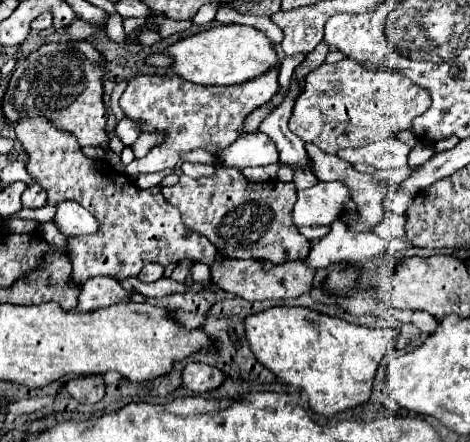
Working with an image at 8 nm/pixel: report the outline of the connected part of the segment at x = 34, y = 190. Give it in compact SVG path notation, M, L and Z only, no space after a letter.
M31 184L23 196L21 196L21 202L23 202L23 208L41 208L45 206L45 190L39 186L39 184Z

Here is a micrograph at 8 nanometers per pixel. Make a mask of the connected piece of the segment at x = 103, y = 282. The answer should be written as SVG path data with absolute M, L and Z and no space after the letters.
M91 278L85 286L81 286L77 312L93 312L119 302L131 302L131 292L125 290L115 278Z

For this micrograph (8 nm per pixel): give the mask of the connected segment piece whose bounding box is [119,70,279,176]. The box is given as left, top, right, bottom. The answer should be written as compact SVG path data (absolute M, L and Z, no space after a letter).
M269 70L269 74L261 74L261 78L253 78L253 82L243 82L241 86L199 86L187 82L179 76L137 76L133 78L119 104L125 116L133 120L143 120L143 130L147 132L165 132L167 140L153 148L145 158L133 160L125 166L129 176L175 170L181 166L179 152L183 150L217 150L225 148L239 136L239 128L243 126L249 112L267 104L279 88L277 82L279 70Z

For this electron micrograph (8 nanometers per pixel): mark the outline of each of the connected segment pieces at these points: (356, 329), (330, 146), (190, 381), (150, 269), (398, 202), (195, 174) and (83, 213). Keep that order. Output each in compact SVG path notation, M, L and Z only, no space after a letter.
M275 306L249 314L243 328L259 364L283 382L305 390L311 410L323 416L333 416L369 400L377 364L395 340L391 328L365 328L301 306Z
M345 58L337 64L321 64L319 68L311 70L307 74L307 88L299 94L299 98L295 102L293 116L289 120L289 128L305 142L313 142L323 152L335 154L337 150L361 148L361 146L379 142L383 138L395 136L401 130L407 130L411 120L429 108L429 102L431 102L429 92L419 88L417 84L413 84L409 78L405 78L397 72L391 72L391 70L371 72L371 70L363 68L361 64L357 64L355 60Z
M189 362L183 368L183 386L193 392L207 392L217 388L223 382L223 372L201 362Z
M147 264L143 266L141 274L137 276L141 282L145 284L151 284L151 282L157 282L159 278L163 278L163 266L157 266L157 264Z
M389 192L387 196L385 196L385 208L389 210L389 212L395 212L395 214L403 214L405 210L407 210L407 206L411 204L411 200L413 200L413 196L409 196L409 194L401 194L401 192Z
M184 162L181 166L181 170L185 175L195 179L202 176L212 176L215 173L215 168L216 167L212 164L191 162Z
M59 202L53 216L53 224L63 236L81 236L97 230L97 220L77 202Z

